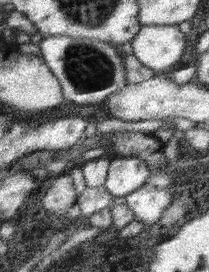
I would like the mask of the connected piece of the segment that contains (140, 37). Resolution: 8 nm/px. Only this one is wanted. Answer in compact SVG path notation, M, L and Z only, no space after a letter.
M142 25L130 42L133 54L156 74L166 72L170 65L178 63L186 49L186 35L177 25Z

